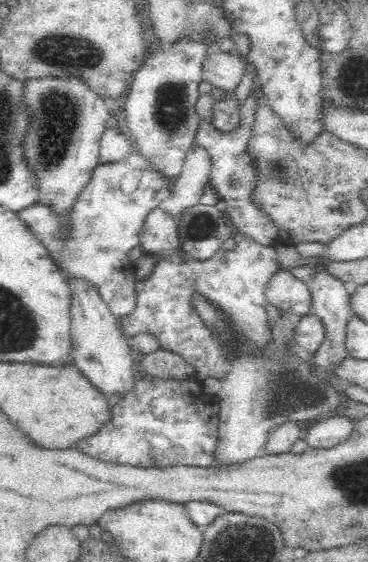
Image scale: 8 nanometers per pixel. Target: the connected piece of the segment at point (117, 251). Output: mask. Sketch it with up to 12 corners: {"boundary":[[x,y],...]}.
{"boundary":[[136,151],[100,163],[69,214],[18,216],[63,272],[98,285],[112,314],[134,308],[148,215],[172,181]]}

